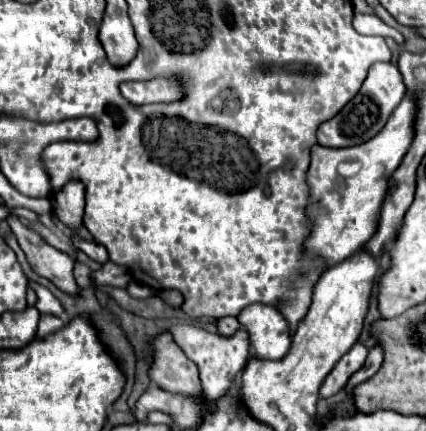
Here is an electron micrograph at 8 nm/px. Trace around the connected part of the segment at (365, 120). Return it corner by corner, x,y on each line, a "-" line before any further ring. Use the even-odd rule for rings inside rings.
376,62
360,88
360,92
342,108
338,116
328,120
326,124
320,124
318,128
318,144
328,148
346,148
346,146
358,146
374,138
386,124
392,110
400,104
402,96
406,94
406,86
402,82
402,76
392,62

